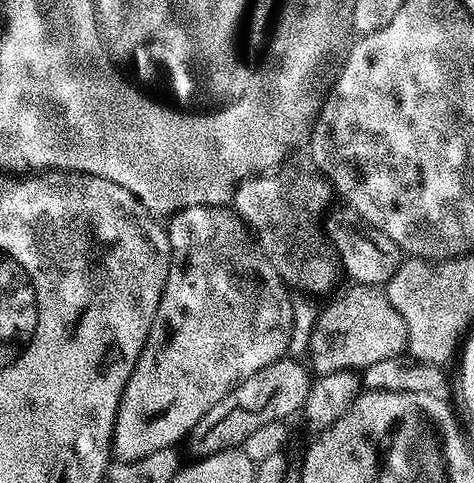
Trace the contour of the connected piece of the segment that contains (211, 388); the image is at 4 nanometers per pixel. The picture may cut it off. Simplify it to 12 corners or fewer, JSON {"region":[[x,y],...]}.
{"region":[[231,207],[172,261],[120,399],[117,461],[179,445],[285,359],[290,289]]}

